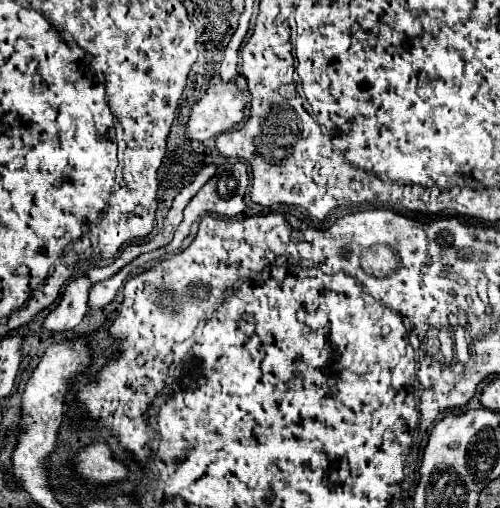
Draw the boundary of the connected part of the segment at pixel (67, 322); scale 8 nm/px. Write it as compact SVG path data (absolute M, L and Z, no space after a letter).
M86 274L74 278L66 286L64 296L48 312L48 316L44 320L44 330L48 330L48 332L70 332L70 330L74 330L88 312L88 290L90 290L90 286L92 286L92 282L88 280Z

